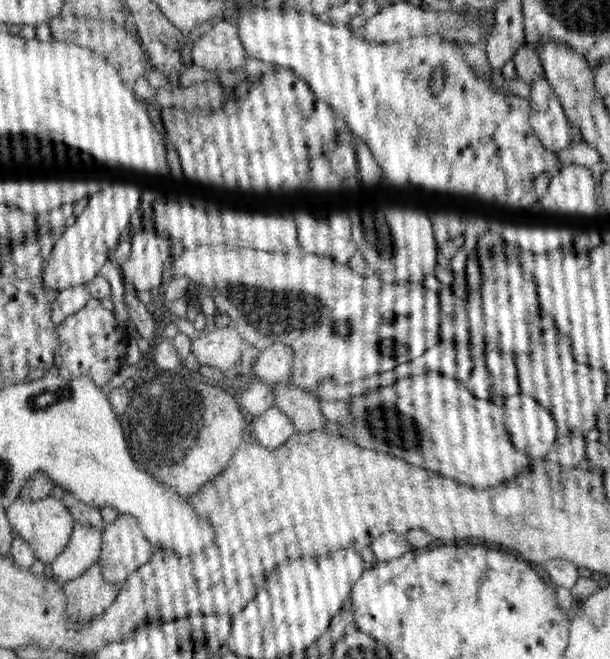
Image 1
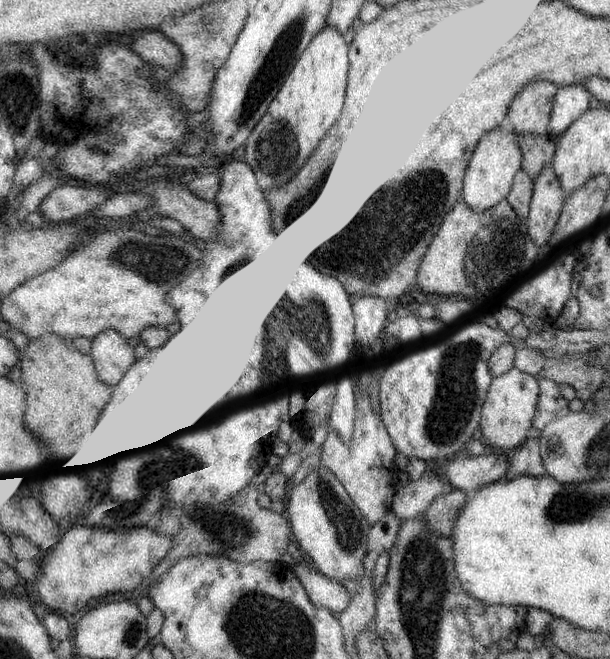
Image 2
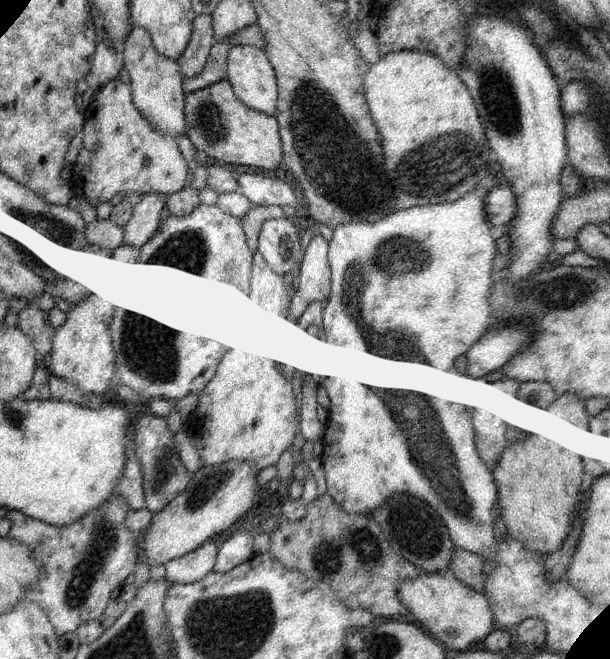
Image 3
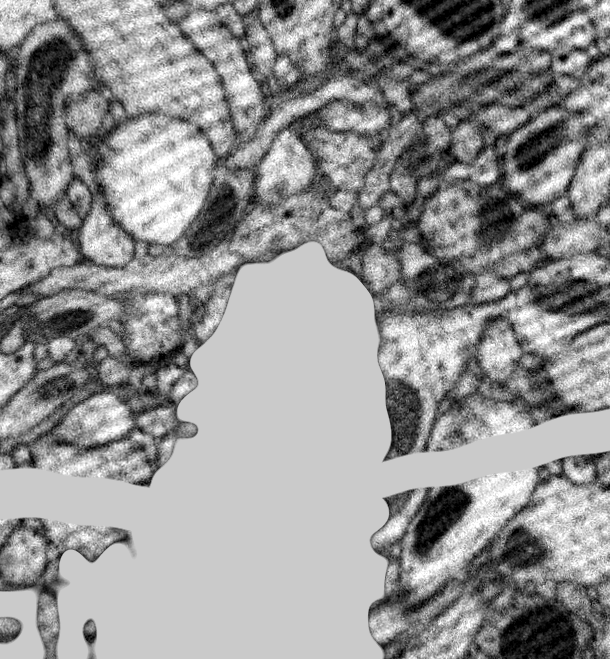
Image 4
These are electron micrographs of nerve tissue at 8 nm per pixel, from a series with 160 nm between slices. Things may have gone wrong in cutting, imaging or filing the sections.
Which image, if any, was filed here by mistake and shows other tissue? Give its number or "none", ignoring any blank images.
none

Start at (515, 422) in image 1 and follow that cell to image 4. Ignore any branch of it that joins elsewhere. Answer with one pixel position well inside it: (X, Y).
(498, 353)

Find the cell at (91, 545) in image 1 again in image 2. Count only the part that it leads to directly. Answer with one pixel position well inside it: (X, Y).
(570, 101)

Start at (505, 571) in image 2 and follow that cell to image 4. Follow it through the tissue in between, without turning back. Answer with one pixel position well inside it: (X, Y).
(154, 184)

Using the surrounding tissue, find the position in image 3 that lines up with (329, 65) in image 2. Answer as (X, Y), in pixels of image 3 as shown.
(400, 70)

